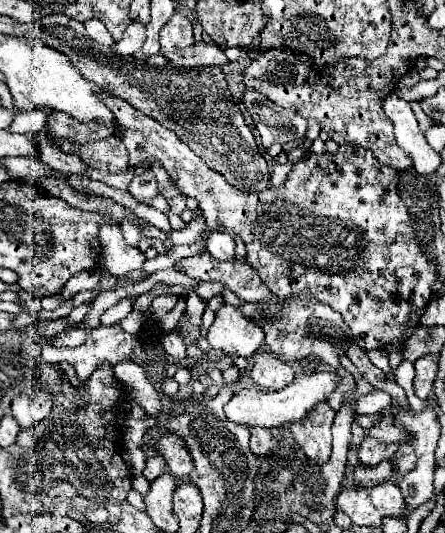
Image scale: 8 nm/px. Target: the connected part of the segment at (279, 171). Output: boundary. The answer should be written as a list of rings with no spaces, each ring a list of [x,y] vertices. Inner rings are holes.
[[[287,161],[287,163],[277,163],[275,167],[273,167],[273,171],[271,171],[271,185],[281,185],[283,181],[285,181],[285,177],[289,175],[289,171],[291,171],[291,161]]]

